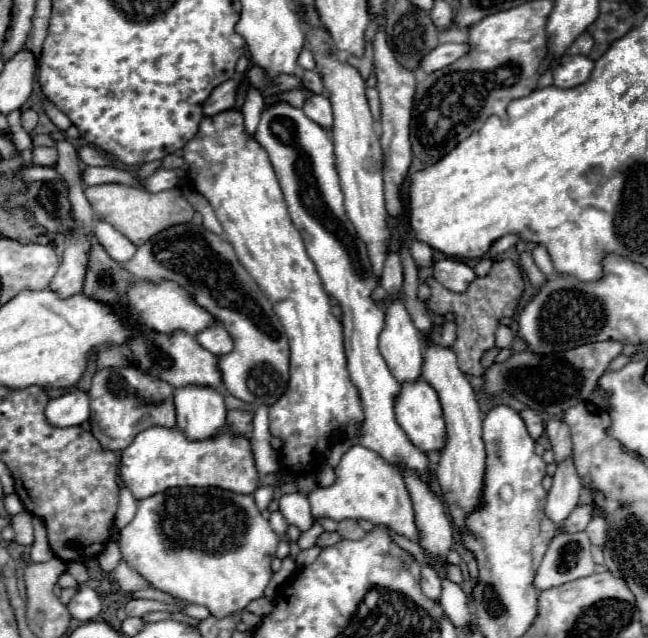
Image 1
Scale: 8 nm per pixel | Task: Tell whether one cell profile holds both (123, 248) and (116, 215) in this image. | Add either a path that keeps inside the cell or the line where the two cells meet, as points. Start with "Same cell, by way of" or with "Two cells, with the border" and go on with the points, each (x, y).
Two cells, with the border (95, 220), (110, 223), (138, 248)

